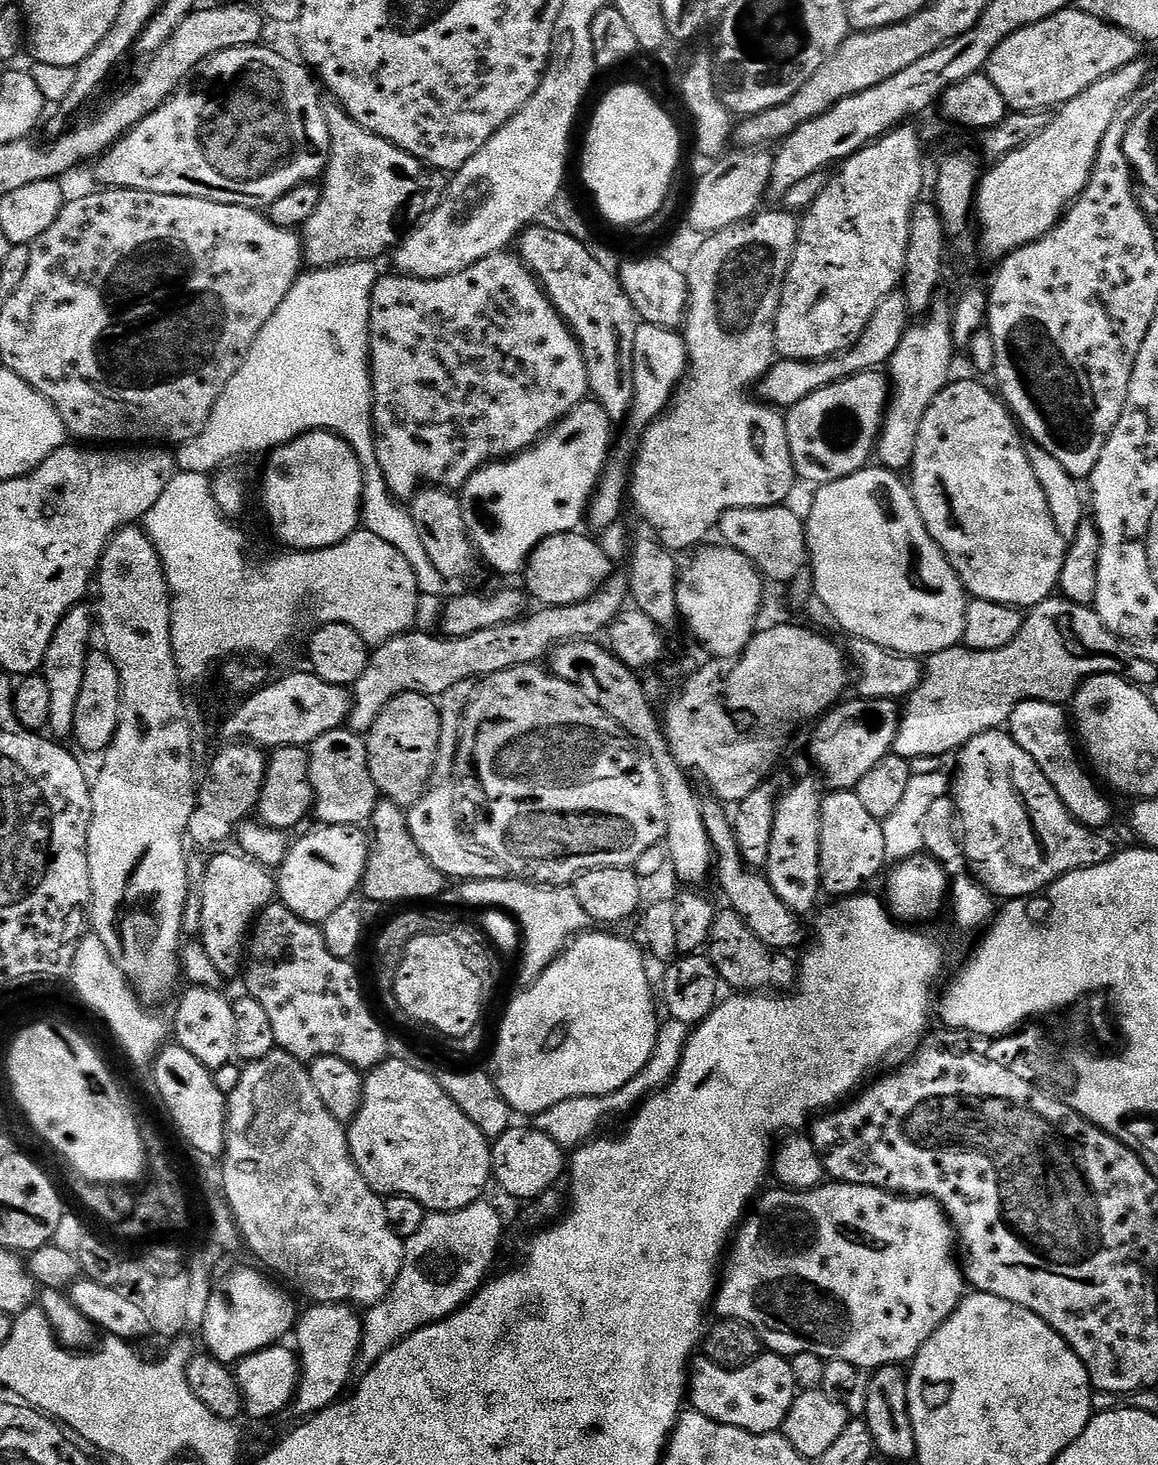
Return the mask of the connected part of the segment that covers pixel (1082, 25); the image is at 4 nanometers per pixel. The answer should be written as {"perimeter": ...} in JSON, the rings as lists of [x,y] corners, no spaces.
{"perimeter":[[[1069,6],[1056,12],[1042,22],[1034,22],[1030,26],[1022,26],[1010,38],[1006,38],[990,54],[986,74],[994,86],[998,86],[998,94],[1008,103],[1014,112],[1042,112],[1059,109],[1061,104],[1070,102],[1082,94],[1082,90],[1090,90],[1094,82],[1102,82],[1110,74],[1122,70],[1130,62],[1141,59],[1141,41],[1126,30],[1108,24],[1105,20],[1086,14],[1078,6]]]}

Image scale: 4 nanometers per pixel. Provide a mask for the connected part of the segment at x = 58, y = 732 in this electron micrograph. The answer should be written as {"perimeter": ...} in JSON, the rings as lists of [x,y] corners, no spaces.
{"perimeter":[[[84,602],[77,604],[64,615],[62,622],[58,622],[58,630],[54,630],[54,638],[50,638],[50,646],[46,650],[46,658],[42,665],[44,681],[46,686],[50,686],[50,722],[47,731],[56,738],[71,737],[74,733],[78,694],[82,694],[82,678],[86,678],[88,653],[93,647],[94,612],[86,605]]]}

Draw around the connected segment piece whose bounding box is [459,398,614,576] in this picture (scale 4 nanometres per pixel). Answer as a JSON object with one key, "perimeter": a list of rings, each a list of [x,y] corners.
{"perimeter":[[[586,398],[570,414],[566,414],[545,432],[531,448],[510,456],[507,460],[498,460],[479,468],[464,483],[459,493],[460,505],[464,511],[464,526],[472,537],[479,559],[484,560],[496,572],[504,576],[523,573],[530,554],[546,538],[563,532],[574,532],[581,527],[596,485],[604,474],[608,460],[608,447],[612,444],[612,428],[614,422],[602,410],[602,406],[594,399]]]}

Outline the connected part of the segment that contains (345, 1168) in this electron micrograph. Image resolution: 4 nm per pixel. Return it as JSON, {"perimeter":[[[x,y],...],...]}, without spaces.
{"perimeter":[[[279,1050],[266,1054],[266,1058],[253,1060],[248,1068],[240,1076],[240,1081],[233,1086],[232,1092],[227,1093],[228,1101],[228,1147],[225,1148],[222,1157],[224,1164],[224,1178],[222,1185],[226,1198],[237,1216],[237,1224],[243,1236],[243,1243],[252,1250],[253,1254],[265,1264],[265,1269],[273,1268],[284,1280],[289,1280],[300,1292],[309,1296],[309,1301],[317,1304],[347,1304],[349,1306],[371,1306],[382,1302],[386,1294],[398,1282],[398,1274],[402,1270],[404,1261],[404,1240],[386,1222],[386,1210],[384,1200],[362,1178],[358,1166],[353,1162],[348,1145],[348,1134],[345,1125],[339,1124],[322,1106],[322,1101],[314,1091],[314,1082],[310,1082],[310,1074],[305,1061],[294,1058],[290,1054]]]}

